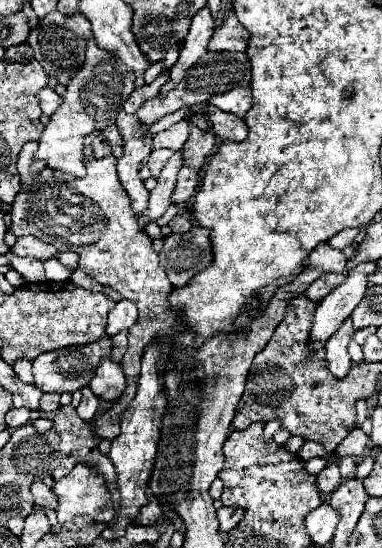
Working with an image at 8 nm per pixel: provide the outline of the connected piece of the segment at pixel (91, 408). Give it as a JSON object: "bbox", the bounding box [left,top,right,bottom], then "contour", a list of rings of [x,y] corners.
{"bbox":[77,385,99,421],"contour":[[[87,385],[87,387],[83,387],[81,391],[83,391],[83,399],[81,399],[79,407],[77,407],[79,417],[81,417],[81,419],[87,419],[87,421],[93,421],[93,417],[95,417],[95,413],[97,413],[99,397],[91,391],[91,387],[89,387],[89,385]]]}

